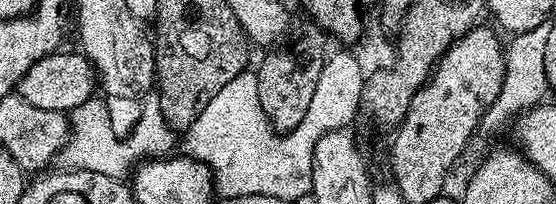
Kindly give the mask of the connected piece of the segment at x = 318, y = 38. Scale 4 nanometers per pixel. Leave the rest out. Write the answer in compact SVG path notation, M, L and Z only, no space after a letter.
M308 24L300 34L293 54L288 50L273 49L273 54L266 55L261 60L260 67L255 67L258 101L262 104L262 111L268 117L272 129L287 132L298 128L302 116L309 109L319 73L326 59L326 51L320 47L324 38L326 39L325 31L315 24Z

